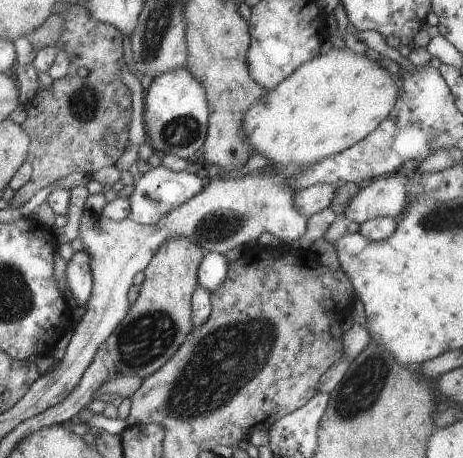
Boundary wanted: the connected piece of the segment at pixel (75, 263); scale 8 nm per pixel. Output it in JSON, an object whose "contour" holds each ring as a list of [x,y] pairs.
{"contour":[[[85,251],[74,252],[68,260],[64,275],[67,276],[69,291],[76,305],[86,303],[92,290],[92,275],[90,272],[89,256]]]}

